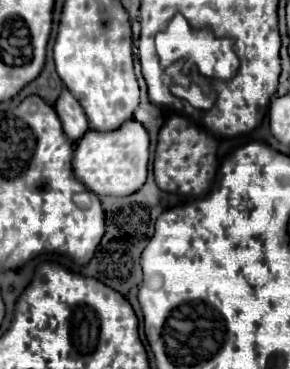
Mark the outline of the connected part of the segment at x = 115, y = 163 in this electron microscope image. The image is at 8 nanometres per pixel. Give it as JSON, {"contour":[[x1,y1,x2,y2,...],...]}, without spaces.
{"contour":[[128,120,118,130,112,132,96,132,88,130,84,138,76,144,72,168,74,174,88,190,92,190,98,196,128,196,142,188,146,182,148,172,148,160,150,160,150,140,146,128,136,122]]}

